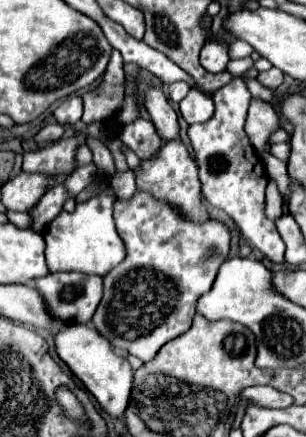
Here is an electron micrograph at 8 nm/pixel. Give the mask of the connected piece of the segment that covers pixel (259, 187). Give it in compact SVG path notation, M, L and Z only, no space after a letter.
M236 77L232 83L224 85L212 95L216 103L216 113L206 123L190 125L188 137L194 147L194 159L198 165L198 179L202 181L202 195L214 205L226 211L238 225L244 239L258 247L272 263L284 263L284 241L276 231L274 223L264 215L264 193L268 185L268 175L262 159L254 151L244 133L244 121L248 105L252 101L246 83Z

